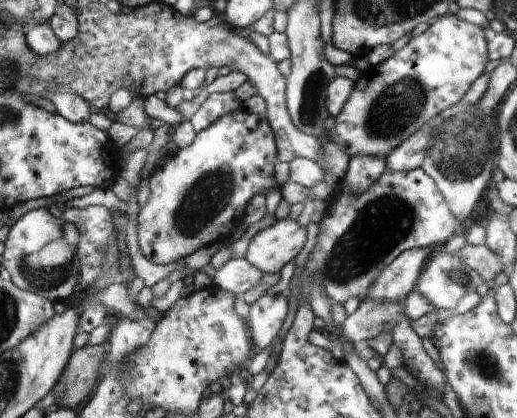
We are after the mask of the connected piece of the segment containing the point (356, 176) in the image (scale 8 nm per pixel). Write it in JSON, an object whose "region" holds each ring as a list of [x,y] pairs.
{"region":[[[357,154],[350,157],[345,172],[344,184],[359,191],[369,187],[387,170],[387,160],[384,157]]]}

